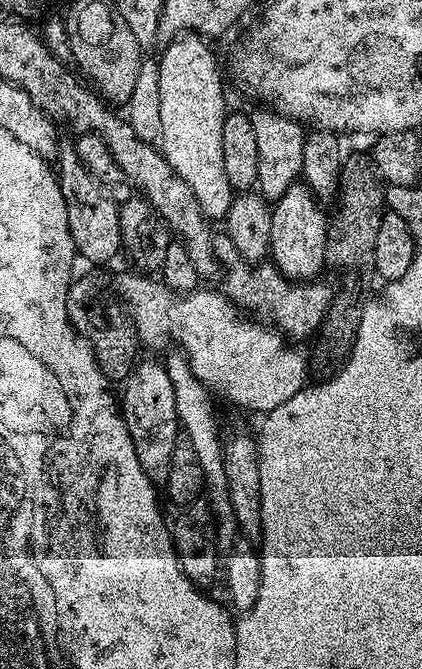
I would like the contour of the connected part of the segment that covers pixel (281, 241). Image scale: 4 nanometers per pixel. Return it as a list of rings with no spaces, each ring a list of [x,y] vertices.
[[[297,182],[282,194],[280,200],[271,205],[270,213],[270,242],[268,243],[268,256],[270,260],[276,263],[276,268],[288,280],[306,280],[312,282],[317,279],[316,276],[320,270],[325,267],[324,244],[327,242],[327,221],[325,215],[322,216],[319,210],[312,204],[314,198],[305,188],[303,183]]]

